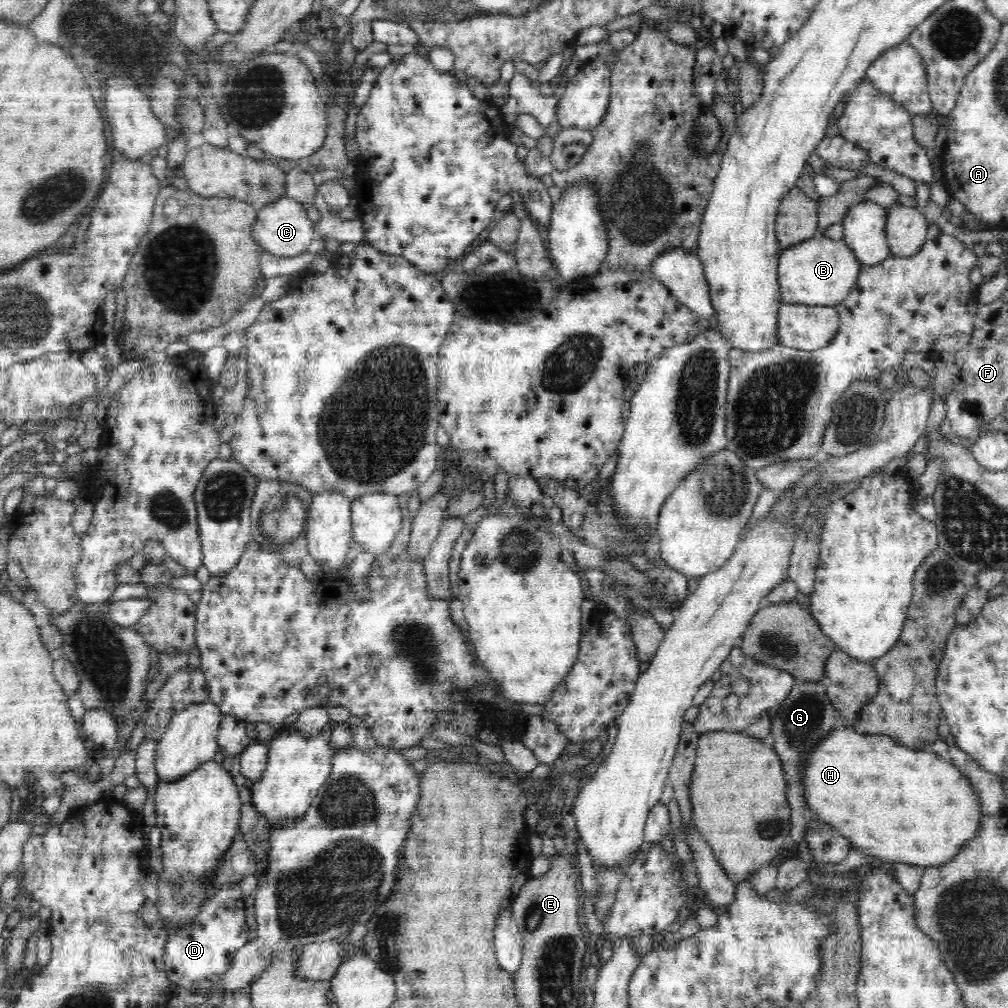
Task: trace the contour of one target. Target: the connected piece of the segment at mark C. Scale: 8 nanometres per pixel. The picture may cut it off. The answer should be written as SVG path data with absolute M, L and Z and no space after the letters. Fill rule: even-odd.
M286 196L277 201L264 205L257 214L256 223L252 228L252 237L256 239L258 247L274 256L298 256L308 250L312 240L317 238L314 234L315 223L308 218L303 203Z

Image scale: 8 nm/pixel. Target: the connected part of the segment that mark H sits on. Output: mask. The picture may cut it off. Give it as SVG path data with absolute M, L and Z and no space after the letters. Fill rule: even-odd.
M852 726L836 727L832 730L832 734L828 738L820 740L818 746L813 746L806 754L806 764L802 768L802 782L804 796L808 808L816 814L817 818L832 825L838 833L848 839L852 847L860 848L860 850L870 850L868 854L874 854L874 857L882 861L891 863L904 863L907 865L918 865L922 867L936 866L947 863L959 853L959 850L976 836L976 831L980 826L980 819L984 816L981 811L978 795L973 790L968 777L964 777L958 768L950 762L944 760L942 756L936 756L936 753L926 752L922 750L910 750L904 745L896 743L892 738L880 734L880 736L868 736L868 734L858 734Z

